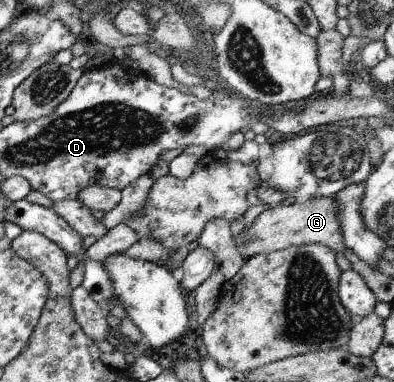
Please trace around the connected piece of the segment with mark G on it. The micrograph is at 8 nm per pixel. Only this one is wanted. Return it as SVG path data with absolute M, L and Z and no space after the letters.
M334 196L318 197L308 199L304 203L294 202L288 206L278 204L267 210L264 209L246 229L242 229L240 234L236 235L233 243L242 259L249 259L258 253L282 250L289 246L316 243L327 246L335 253L340 251L344 253L350 264L358 264L359 258L343 243L334 199Z

